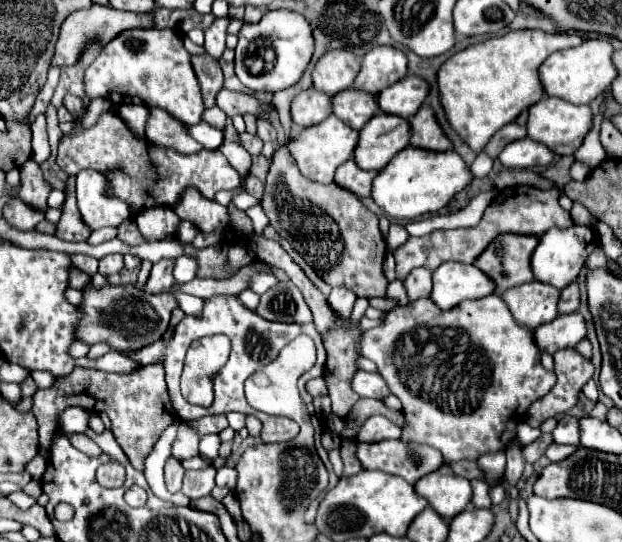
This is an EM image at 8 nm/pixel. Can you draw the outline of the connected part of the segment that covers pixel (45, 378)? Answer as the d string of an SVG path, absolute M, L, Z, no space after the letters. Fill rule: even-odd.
M33 372L33 374L31 374L31 378L35 380L37 388L49 388L55 382L55 378L49 372Z

